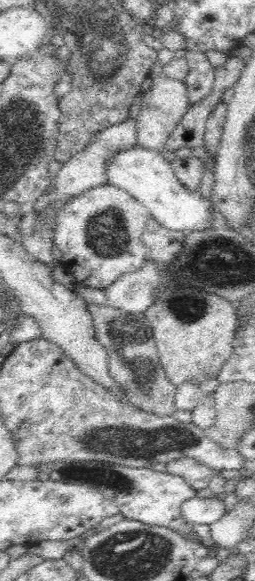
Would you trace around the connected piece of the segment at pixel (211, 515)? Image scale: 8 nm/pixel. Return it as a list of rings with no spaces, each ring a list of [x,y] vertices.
[[[196,496],[187,501],[181,509],[182,517],[186,520],[186,523],[208,527],[221,520],[228,512],[222,496],[215,496],[210,499]]]

